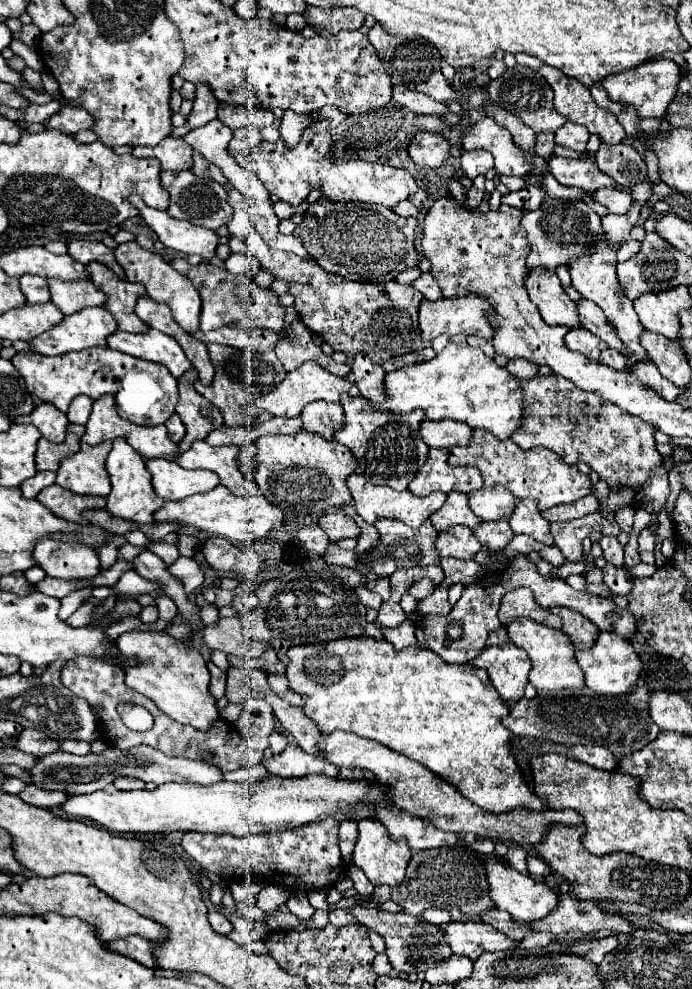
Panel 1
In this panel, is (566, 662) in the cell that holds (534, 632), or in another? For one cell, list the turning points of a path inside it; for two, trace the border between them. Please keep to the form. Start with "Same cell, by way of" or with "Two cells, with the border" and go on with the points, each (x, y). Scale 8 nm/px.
Same cell, by way of (542, 649)

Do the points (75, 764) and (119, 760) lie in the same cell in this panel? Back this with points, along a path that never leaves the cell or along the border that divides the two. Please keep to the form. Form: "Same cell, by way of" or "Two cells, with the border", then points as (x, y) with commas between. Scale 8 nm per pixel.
Same cell, by way of (96, 760)

